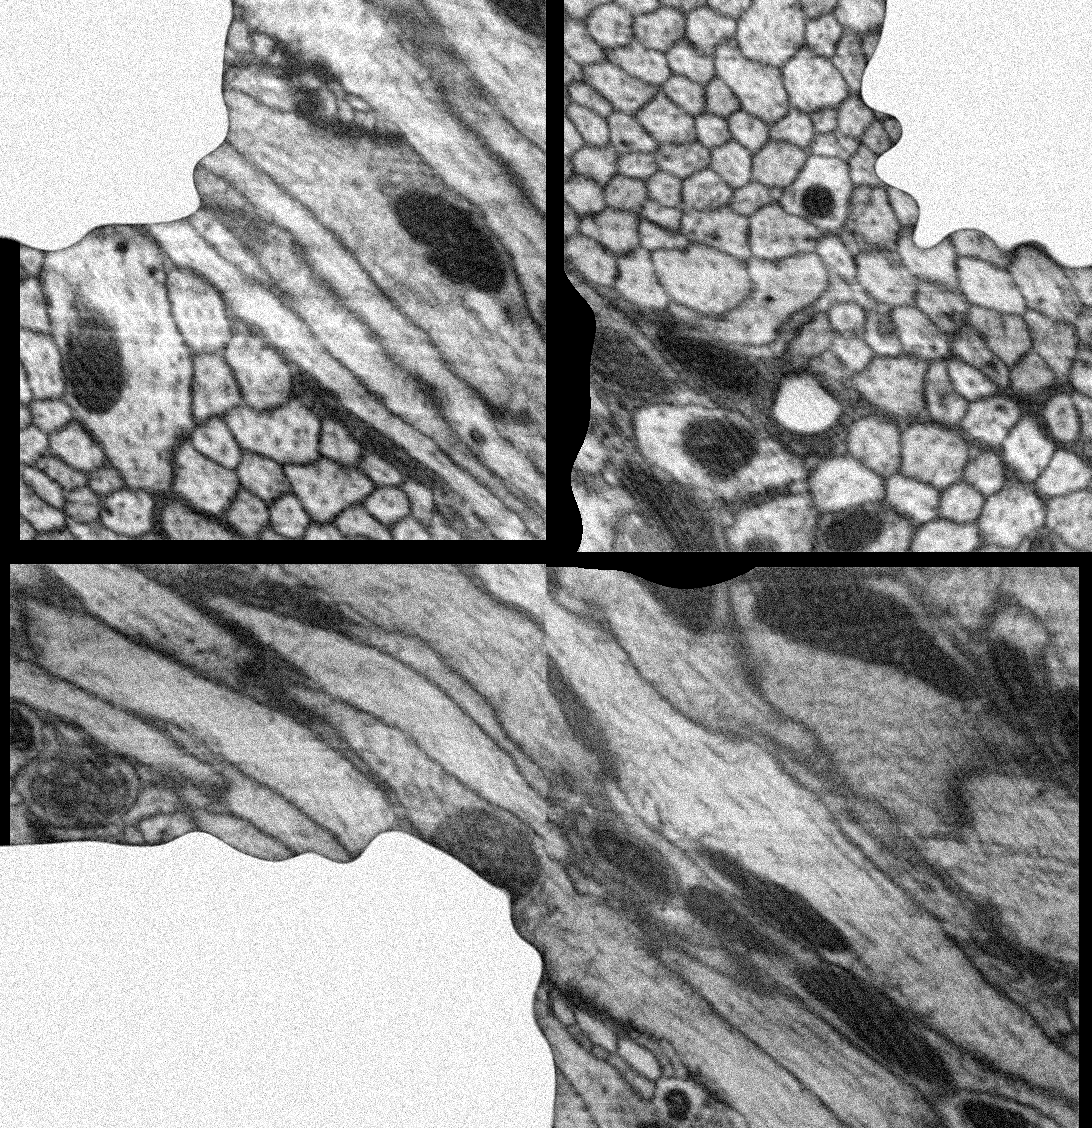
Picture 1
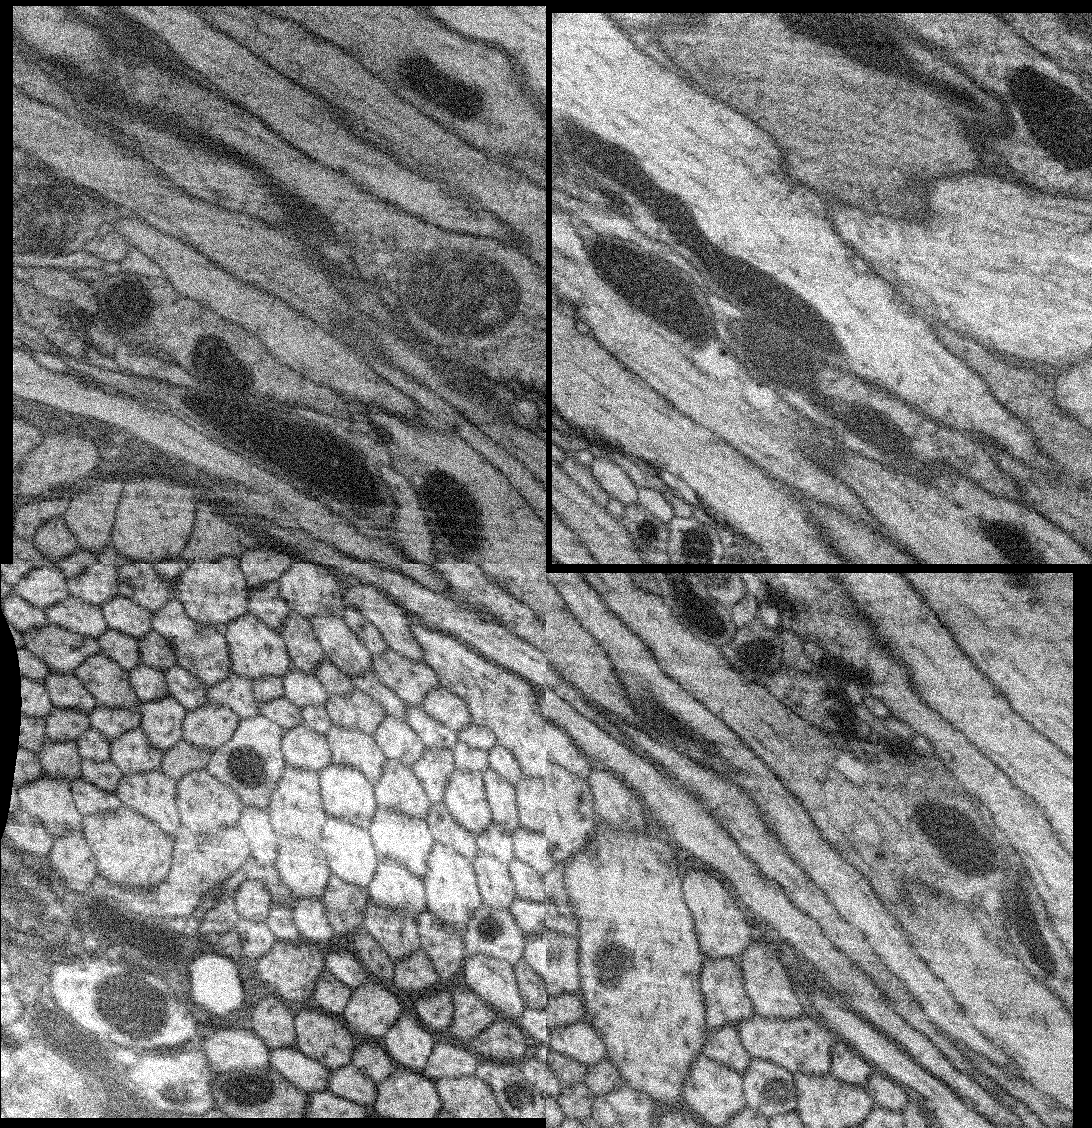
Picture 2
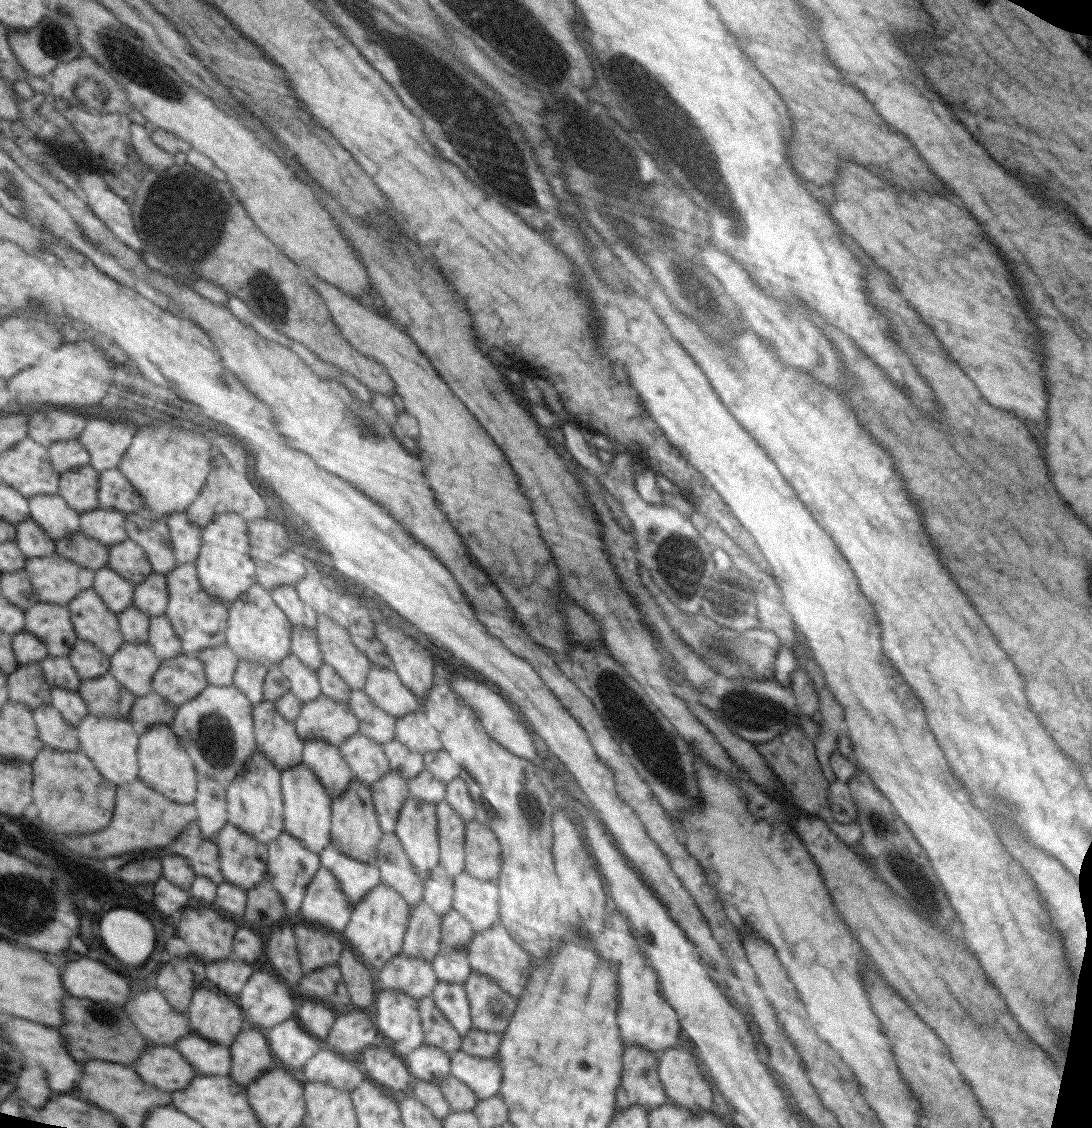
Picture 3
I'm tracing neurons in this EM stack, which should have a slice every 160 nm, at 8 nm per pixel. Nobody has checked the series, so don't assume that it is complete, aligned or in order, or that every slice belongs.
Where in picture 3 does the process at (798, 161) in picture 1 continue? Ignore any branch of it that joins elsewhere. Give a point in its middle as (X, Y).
(181, 679)

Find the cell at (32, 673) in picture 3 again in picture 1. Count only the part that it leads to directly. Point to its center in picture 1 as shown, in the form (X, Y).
(628, 194)

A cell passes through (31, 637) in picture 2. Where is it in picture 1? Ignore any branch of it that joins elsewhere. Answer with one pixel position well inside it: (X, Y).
(627, 94)

